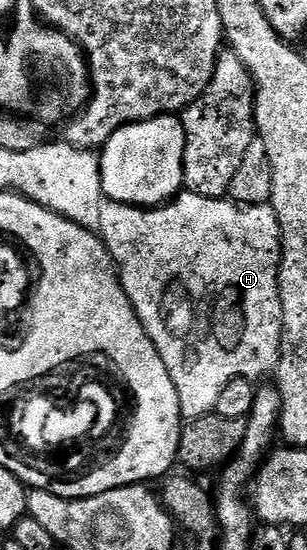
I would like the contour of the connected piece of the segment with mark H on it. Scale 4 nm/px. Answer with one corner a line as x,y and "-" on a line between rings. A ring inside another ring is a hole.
186,191
180,192
178,197
158,207
126,205
120,201
105,199
101,203
101,223
97,232
115,261
115,268
119,281
123,284
125,295
133,303
136,315
141,319
149,339
153,339
153,347
157,347
169,371
169,379
173,379
177,387
179,411
184,422
190,423
214,414
215,404
221,396
225,383
238,377
244,377
246,381
258,382
259,377
267,377
270,373
272,376
278,370
281,331
283,330
283,312
279,298
279,257
283,253
283,244
279,242
279,220
271,204
236,205
230,199
206,197

